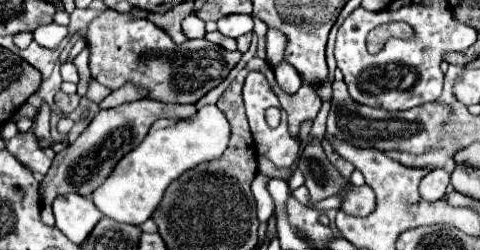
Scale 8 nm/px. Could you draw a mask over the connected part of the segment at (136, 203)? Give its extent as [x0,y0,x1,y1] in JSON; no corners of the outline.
[91,105,229,225]

